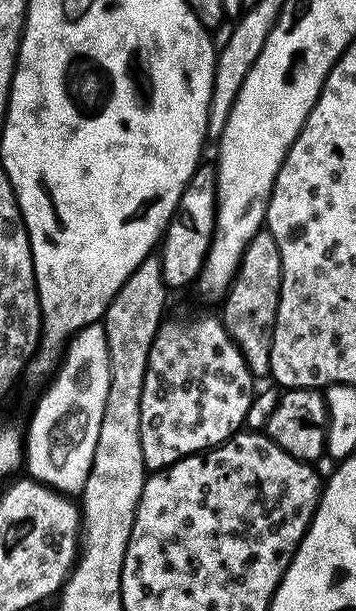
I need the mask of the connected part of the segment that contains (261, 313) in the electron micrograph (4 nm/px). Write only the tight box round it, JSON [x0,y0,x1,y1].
[220,229,281,377]

